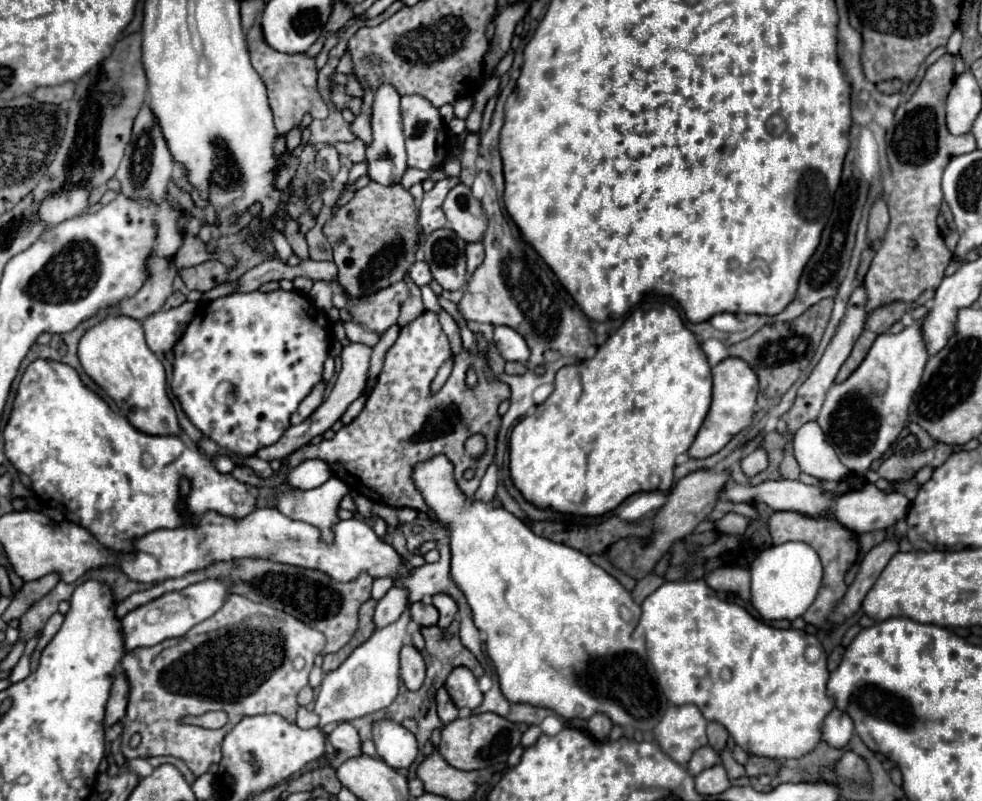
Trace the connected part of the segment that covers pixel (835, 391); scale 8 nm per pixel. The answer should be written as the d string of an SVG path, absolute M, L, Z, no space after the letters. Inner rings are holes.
M914 321L900 333L882 333L876 337L860 367L842 383L834 383L826 393L818 423L828 443L840 453L840 461L856 473L864 473L904 429L908 405L916 393L928 359L922 339L922 321Z

